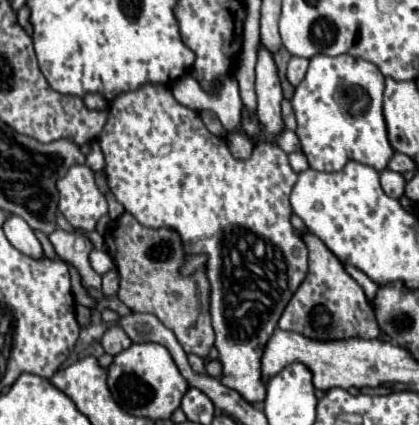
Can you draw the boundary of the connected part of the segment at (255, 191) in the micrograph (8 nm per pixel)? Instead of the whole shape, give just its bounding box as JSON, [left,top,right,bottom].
[100,83,308,405]

